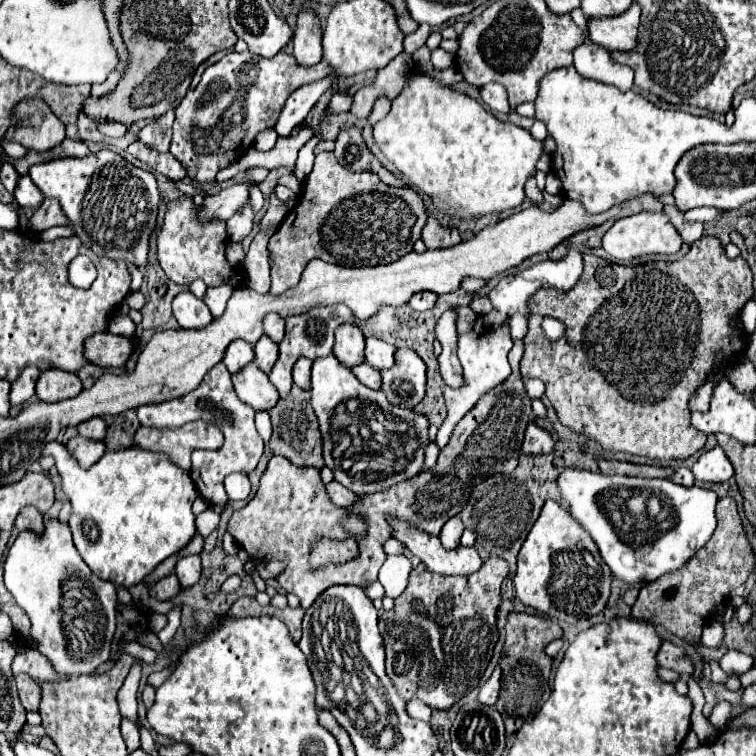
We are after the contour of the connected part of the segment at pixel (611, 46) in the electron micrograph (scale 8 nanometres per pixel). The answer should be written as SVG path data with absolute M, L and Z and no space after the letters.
M634 2L624 14L614 18L594 18L588 22L588 38L608 50L636 48L640 6Z

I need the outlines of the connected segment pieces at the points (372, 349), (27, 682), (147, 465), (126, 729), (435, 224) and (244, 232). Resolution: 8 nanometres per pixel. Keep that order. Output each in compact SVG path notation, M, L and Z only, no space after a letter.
M366 338L366 362L376 370L392 368L396 348L378 338Z
M26 673L16 675L15 682L22 706L27 712L38 712L38 706L42 700L40 684Z
M50 442L48 454L54 456L72 502L70 528L74 544L98 578L130 588L194 538L196 516L192 502L198 492L190 474L174 466L168 456L128 448L106 452L94 466L84 470L60 442Z
M122 718L122 736L128 748L134 746L134 750L140 746L140 734L138 734L138 726L126 718Z
M428 216L428 222L426 222L424 230L422 230L422 240L424 240L428 250L450 248L450 246L456 246L460 242L460 234L458 234L456 228L440 226L438 220Z
M250 202L242 210L238 210L226 224L228 224L230 242L242 242L252 232L254 224L254 210L250 208Z

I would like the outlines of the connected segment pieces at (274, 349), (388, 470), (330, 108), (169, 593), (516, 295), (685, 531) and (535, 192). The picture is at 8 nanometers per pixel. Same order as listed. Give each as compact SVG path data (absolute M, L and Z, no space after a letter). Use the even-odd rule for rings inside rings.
M266 334L254 344L254 352L256 352L256 358L254 358L254 362L256 362L256 366L262 370L262 372L270 372L272 370L272 366L276 364L276 360L278 360L278 344L276 342L272 342Z
M332 354L314 360L310 392L322 434L324 464L334 472L334 480L348 490L358 496L372 494L422 472L430 428L428 416L400 408L388 402L380 390L360 384L352 370L338 364ZM352 414L360 414L360 420L354 420Z
M334 94L326 106L326 114L332 116L332 114L340 114L340 112L348 112L350 110L350 104L352 104L352 98L350 96L344 96L344 94Z
M176 574L164 576L162 580L158 580L154 584L154 598L156 600L170 600L180 592L180 582L176 578Z
M570 250L566 258L562 260L544 260L538 262L534 266L530 266L528 270L504 276L498 286L490 292L490 302L492 302L492 310L488 314L480 314L474 328L468 330L466 334L458 336L458 358L464 370L464 384L460 388L450 388L450 386L442 386L442 396L448 408L448 416L444 420L444 424L438 430L436 442L440 448L444 448L456 428L456 424L464 418L466 412L470 412L476 402L494 386L502 384L508 376L510 376L510 364L508 364L508 352L512 348L512 338L510 338L510 318L514 314L522 314L522 316L530 316L530 308L528 302L530 298L540 290L540 288L556 288L560 292L568 292L578 278L582 276L582 254Z
M564 468L558 476L558 488L562 502L568 506L570 516L592 536L596 542L602 560L608 564L612 576L628 586L658 580L660 576L674 572L682 564L686 564L704 542L710 540L716 528L716 502L718 496L706 488L686 488L674 484L672 480L660 478L630 478L630 476L606 476L602 472L590 472L584 468ZM624 488L634 492L634 502L638 508L630 508L628 500L624 502Z
M532 176L528 182L526 182L526 198L532 202L532 204L542 204L542 192L536 188L536 178Z

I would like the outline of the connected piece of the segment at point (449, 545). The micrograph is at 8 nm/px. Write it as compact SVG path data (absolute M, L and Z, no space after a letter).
M454 516L454 518L448 520L448 524L444 524L444 528L442 528L438 538L440 538L440 542L442 542L442 546L446 550L452 550L452 548L456 548L460 544L462 532L464 532L464 524L462 524L460 516Z

